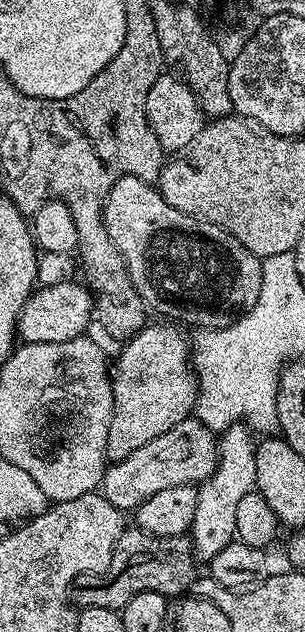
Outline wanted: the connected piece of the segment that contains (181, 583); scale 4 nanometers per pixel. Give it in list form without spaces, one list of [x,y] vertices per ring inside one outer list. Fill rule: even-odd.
[[[133,527],[119,539],[106,569],[98,573],[80,573],[74,579],[69,589],[69,599],[78,610],[107,607],[118,611],[143,591],[155,591],[167,599],[177,599],[192,590],[199,576],[197,568],[199,562],[188,536],[156,537]]]

